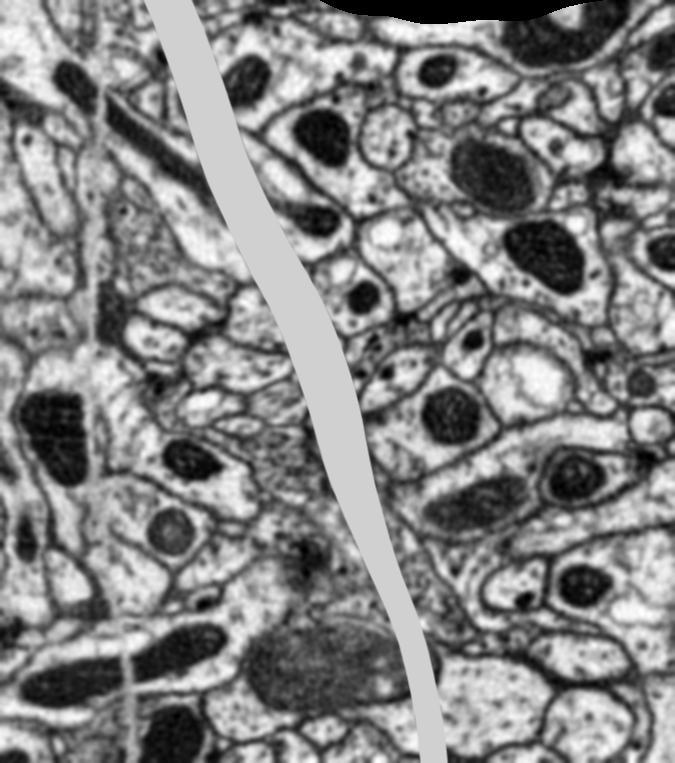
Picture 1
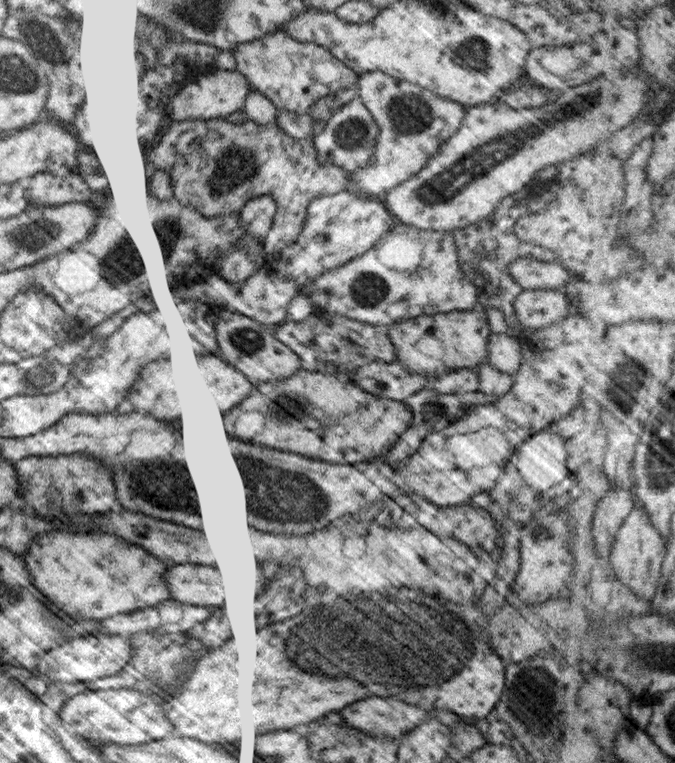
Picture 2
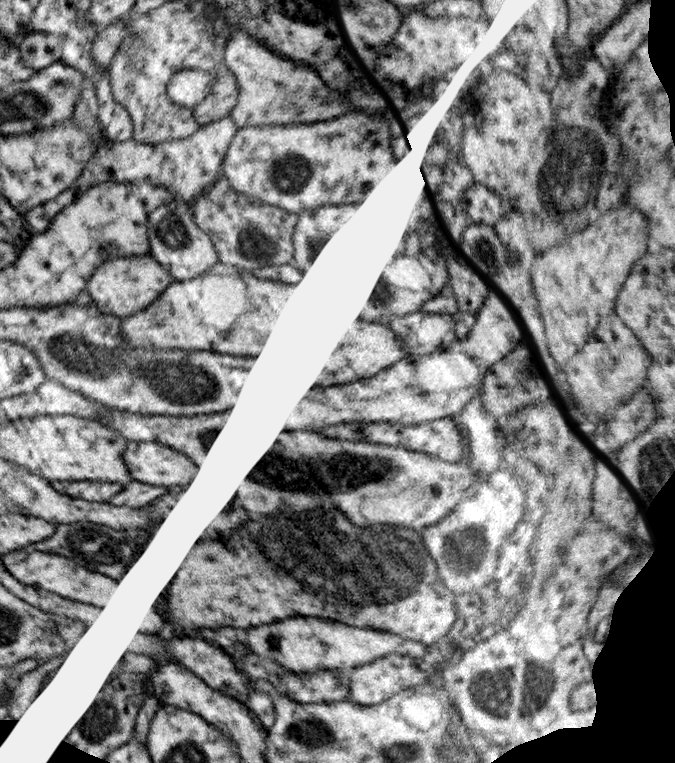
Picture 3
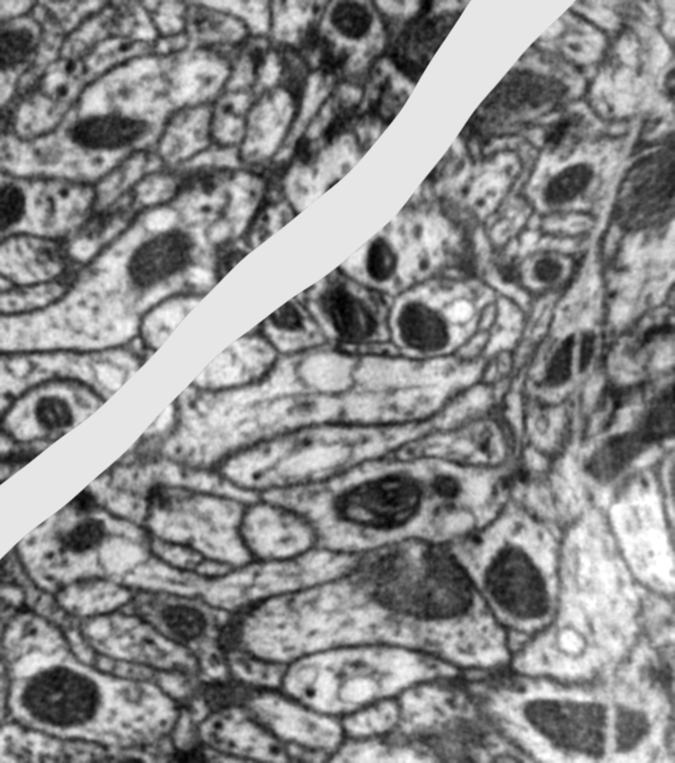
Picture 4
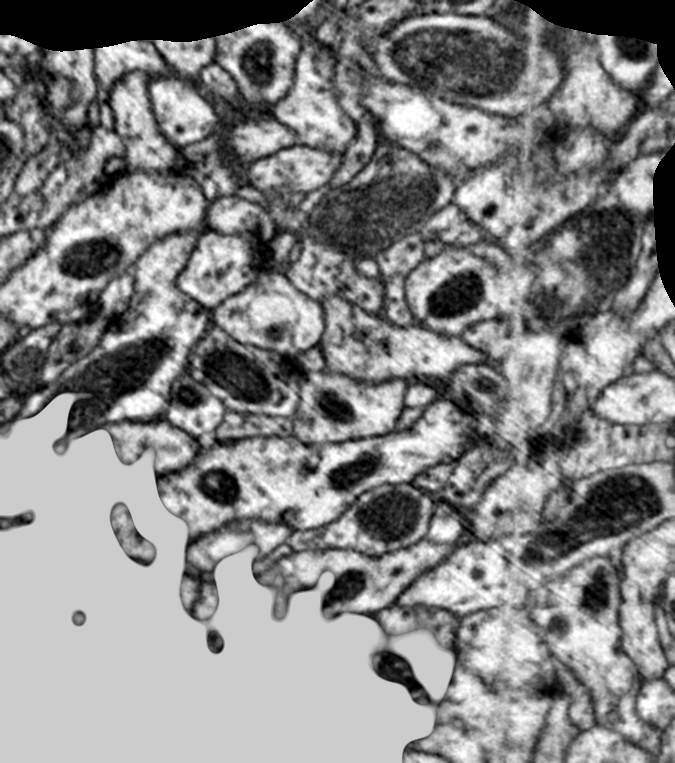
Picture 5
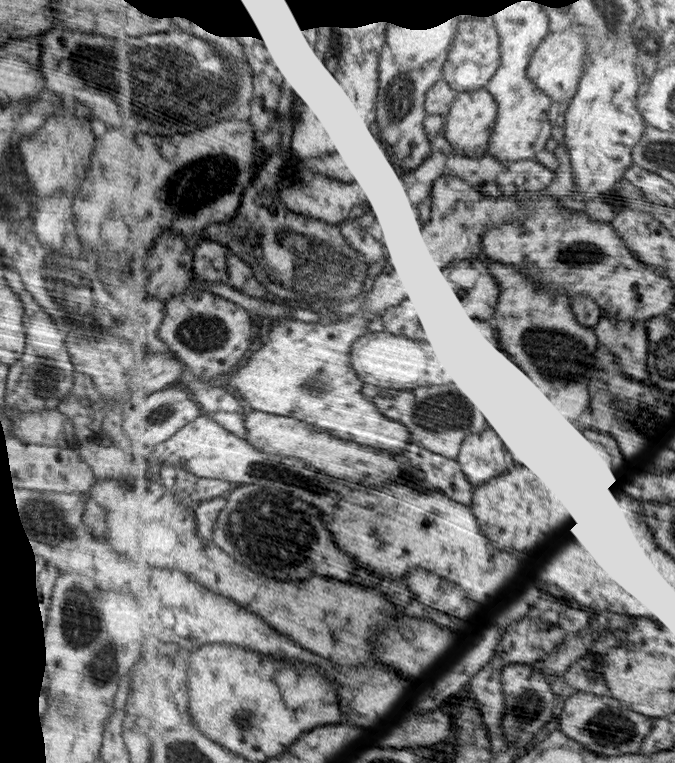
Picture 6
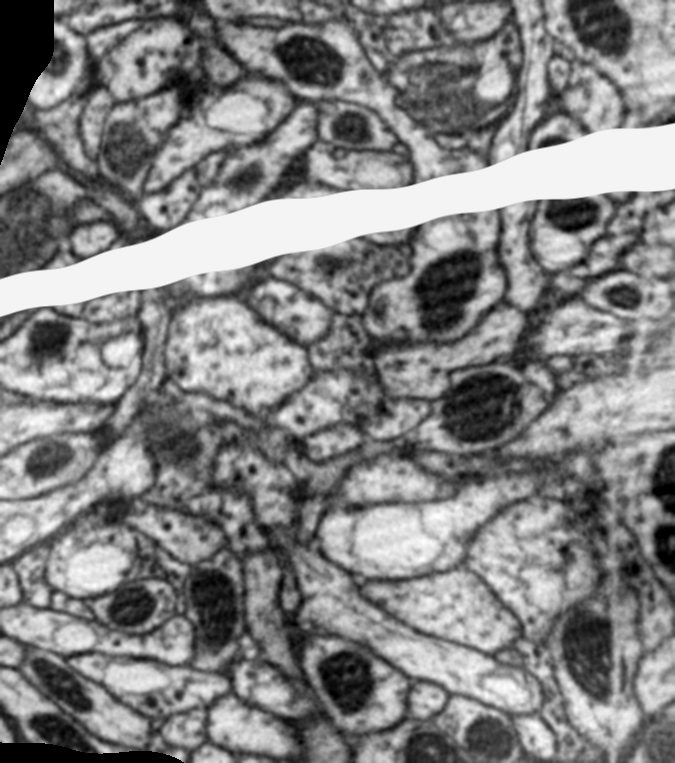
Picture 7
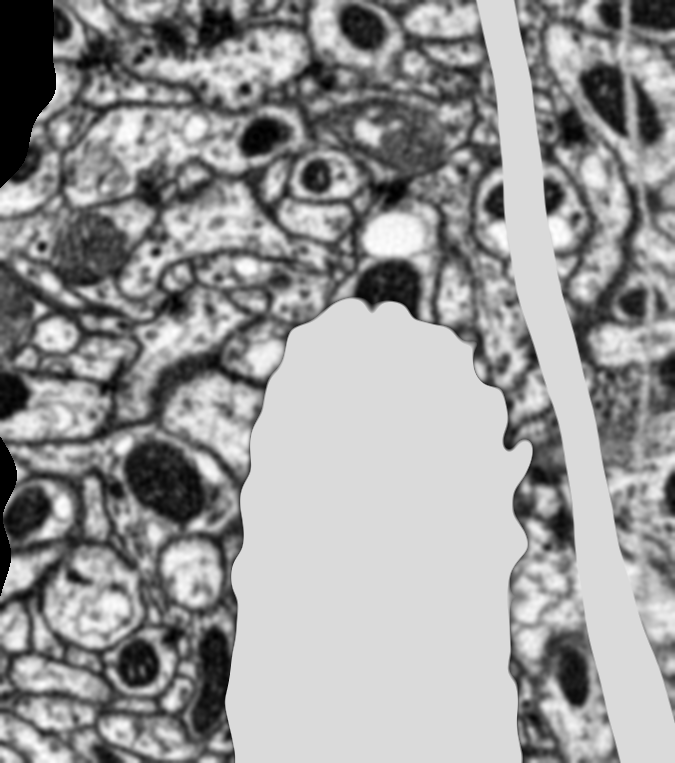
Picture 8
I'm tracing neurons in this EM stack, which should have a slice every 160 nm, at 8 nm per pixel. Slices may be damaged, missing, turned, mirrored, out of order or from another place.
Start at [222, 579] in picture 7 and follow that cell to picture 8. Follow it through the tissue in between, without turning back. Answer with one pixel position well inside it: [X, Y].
[213, 640]

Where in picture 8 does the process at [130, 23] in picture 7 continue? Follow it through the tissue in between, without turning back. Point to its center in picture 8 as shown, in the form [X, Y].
[66, 129]

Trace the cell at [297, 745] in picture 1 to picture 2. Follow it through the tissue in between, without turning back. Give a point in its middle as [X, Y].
[423, 749]

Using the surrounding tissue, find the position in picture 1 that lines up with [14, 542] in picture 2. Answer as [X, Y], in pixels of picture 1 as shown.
[674, 547]

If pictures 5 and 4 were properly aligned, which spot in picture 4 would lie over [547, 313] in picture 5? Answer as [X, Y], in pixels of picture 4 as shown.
[631, 211]

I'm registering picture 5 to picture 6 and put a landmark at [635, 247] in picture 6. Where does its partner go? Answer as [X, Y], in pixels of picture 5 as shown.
[54, 261]

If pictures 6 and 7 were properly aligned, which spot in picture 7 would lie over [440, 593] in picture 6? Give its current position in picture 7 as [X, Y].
[342, 435]

